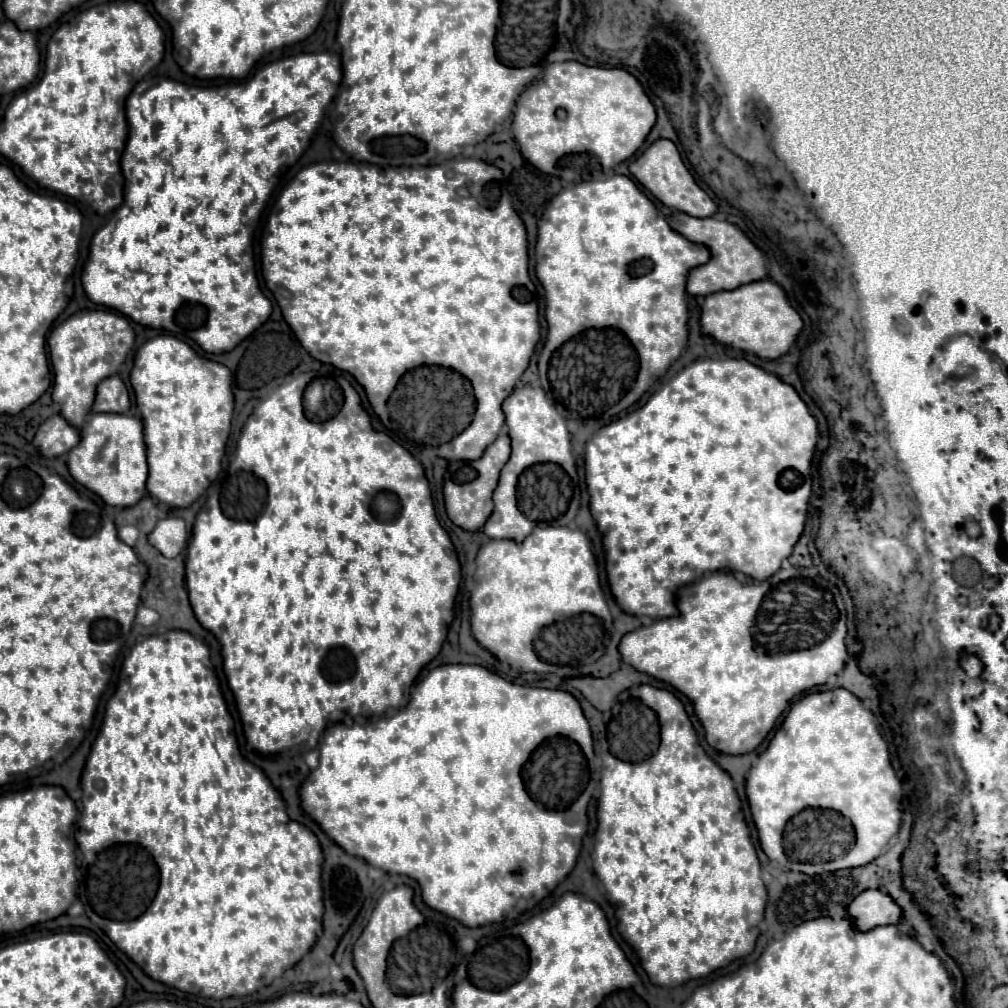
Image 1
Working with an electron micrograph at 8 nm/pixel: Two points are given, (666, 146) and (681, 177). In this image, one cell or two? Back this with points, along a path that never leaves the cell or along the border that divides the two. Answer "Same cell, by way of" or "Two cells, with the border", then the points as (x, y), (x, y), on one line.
Same cell, by way of (682, 175)

